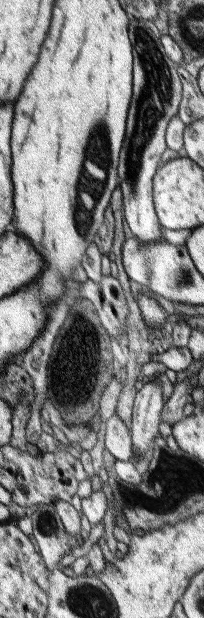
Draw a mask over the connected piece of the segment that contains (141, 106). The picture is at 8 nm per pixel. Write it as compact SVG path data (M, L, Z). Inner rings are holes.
M129 17L132 94L127 110L124 142L121 143L116 169L118 186L123 197L125 223L141 243L153 243L162 239L161 225L152 200L152 179L166 148L164 135L168 121L176 115L181 101L181 83L175 71L179 65L164 54L159 39L153 39L153 33L155 27L151 21Z

